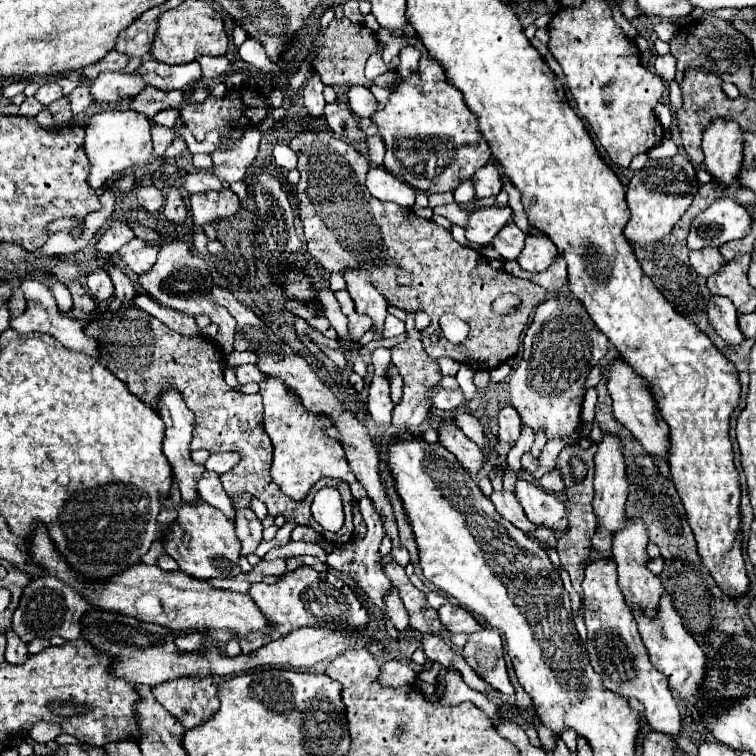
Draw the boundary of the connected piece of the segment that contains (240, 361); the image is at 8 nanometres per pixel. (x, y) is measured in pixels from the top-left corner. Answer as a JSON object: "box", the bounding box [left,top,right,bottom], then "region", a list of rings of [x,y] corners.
{"box":[228,351,258,365],"region":[[[232,351],[228,357],[230,365],[244,365],[244,363],[258,363],[258,355],[254,351]]]}

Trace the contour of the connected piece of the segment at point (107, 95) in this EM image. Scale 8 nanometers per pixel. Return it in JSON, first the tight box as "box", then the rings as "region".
{"box":[90,73,144,103],"region":[[[102,73],[90,85],[92,103],[116,103],[126,97],[134,97],[144,89],[144,81],[138,75],[124,75],[124,73]]]}

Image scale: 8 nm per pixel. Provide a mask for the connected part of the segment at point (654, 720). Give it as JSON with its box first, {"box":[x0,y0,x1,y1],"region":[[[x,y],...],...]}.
{"box":[582,559,682,735],"region":[[[612,559],[590,563],[586,567],[582,589],[584,589],[584,597],[582,597],[584,621],[588,627],[586,651],[590,653],[590,663],[594,671],[602,677],[604,687],[626,699],[628,697],[638,699],[644,705],[644,715],[652,729],[666,735],[678,735],[682,727],[678,705],[672,697],[672,691],[664,675],[656,671],[648,659],[648,651],[638,633],[636,619],[630,613],[628,605],[624,603],[624,595],[618,587],[616,563]]]}

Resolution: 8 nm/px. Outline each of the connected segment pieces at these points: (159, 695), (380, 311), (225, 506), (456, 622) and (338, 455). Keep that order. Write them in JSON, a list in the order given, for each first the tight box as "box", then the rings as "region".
[{"box":[152,677,218,731],"region":[[[206,677],[206,679],[174,679],[168,683],[162,683],[158,687],[152,689],[156,701],[160,705],[164,705],[178,721],[182,721],[184,729],[188,731],[188,727],[198,727],[202,725],[210,715],[214,715],[214,711],[218,711],[218,685],[214,681],[214,677]]]},{"box":[342,271,388,339],"region":[[[346,271],[342,275],[346,279],[346,289],[356,303],[356,311],[372,317],[376,327],[376,339],[380,339],[384,325],[380,317],[386,317],[386,309],[388,309],[386,299],[374,289],[372,279],[370,275],[366,275],[366,271]]]},{"box":[198,471,234,519],"region":[[[206,471],[200,481],[198,481],[198,495],[210,503],[212,507],[220,509],[224,515],[228,515],[230,519],[234,519],[234,511],[232,511],[232,501],[230,497],[226,495],[222,483],[220,483],[220,477],[216,473],[210,473]]]},{"box":[438,603,482,633],"region":[[[446,603],[438,609],[440,613],[440,621],[444,623],[444,627],[450,631],[450,633],[474,633],[474,631],[480,631],[482,625],[474,619],[474,615],[458,605],[452,605],[452,603]]]},{"box":[260,377,366,503],"region":[[[268,377],[260,385],[260,395],[264,403],[264,431],[272,439],[274,445],[274,463],[272,463],[272,479],[280,485],[282,493],[292,501],[300,503],[306,499],[310,487],[322,477],[336,477],[350,483],[354,499],[366,497],[366,489],[358,483],[354,473],[350,471],[344,449],[336,439],[326,435],[326,429],[332,427],[330,419],[324,415],[314,415],[298,403],[296,395],[290,395],[284,383],[276,377]]]}]

